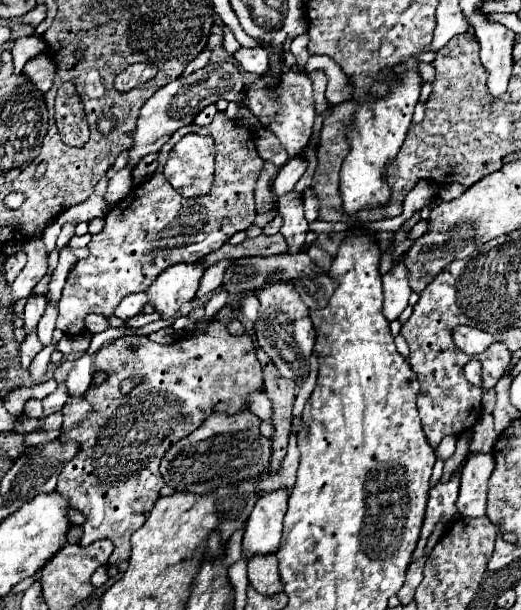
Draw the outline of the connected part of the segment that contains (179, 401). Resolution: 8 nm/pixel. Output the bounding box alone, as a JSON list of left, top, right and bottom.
[57,322,263,566]

